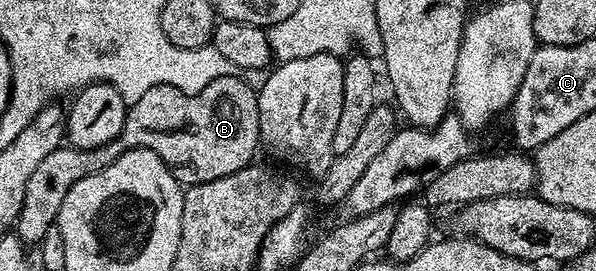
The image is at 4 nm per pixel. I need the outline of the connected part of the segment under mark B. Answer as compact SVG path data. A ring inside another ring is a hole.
M241 75L221 76L216 82L208 82L200 94L184 94L178 88L165 84L164 86L152 86L152 90L146 91L134 104L129 105L124 118L124 126L120 134L112 142L95 148L72 148L63 146L52 150L40 166L28 178L28 190L24 190L24 206L18 215L16 235L23 244L37 246L48 234L48 230L55 227L60 214L60 202L68 195L68 190L80 182L80 178L88 178L88 174L96 174L104 170L104 166L112 166L120 154L124 154L130 148L143 148L152 150L156 158L160 158L170 167L179 184L189 186L212 182L216 178L224 178L228 174L236 174L236 170L250 167L255 159L254 151L260 148L258 134L258 94L255 85L250 85Z

